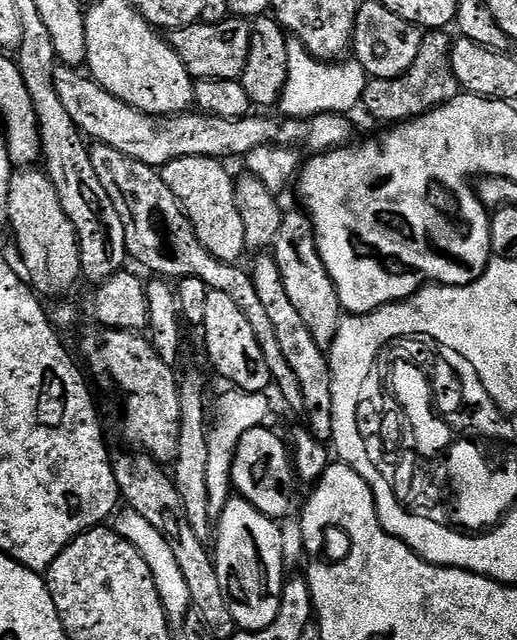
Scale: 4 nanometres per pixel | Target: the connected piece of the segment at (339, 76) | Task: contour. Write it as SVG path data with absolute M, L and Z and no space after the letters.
M288 40L288 83L284 83L282 97L277 108L286 119L318 117L322 113L349 114L349 109L358 109L362 92L367 83L367 75L362 66L353 59L341 63L317 61L299 41Z

